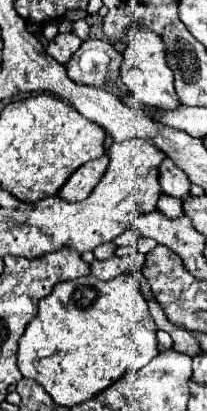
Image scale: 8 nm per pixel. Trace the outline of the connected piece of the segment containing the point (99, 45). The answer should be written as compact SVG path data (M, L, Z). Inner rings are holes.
M87 40L73 54L71 62L65 66L67 74L77 84L105 86L119 78L119 66L123 56L105 40Z

